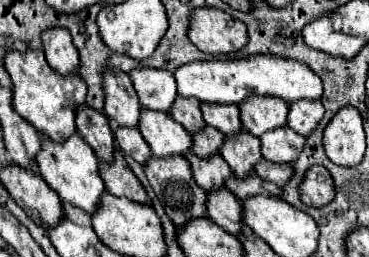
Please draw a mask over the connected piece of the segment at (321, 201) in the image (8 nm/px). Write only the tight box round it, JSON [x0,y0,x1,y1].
[299,165,333,207]

